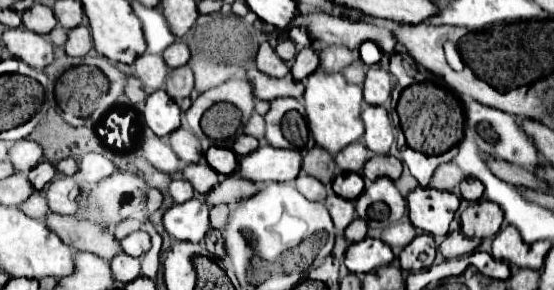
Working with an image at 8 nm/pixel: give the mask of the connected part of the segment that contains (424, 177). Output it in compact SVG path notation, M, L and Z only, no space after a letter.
M403 148L401 150L401 156L403 156L403 162L409 166L411 174L419 180L419 184L425 188L435 172L435 168L443 162L447 162L453 154L441 154L441 156L427 156L419 150L413 150L413 148Z

